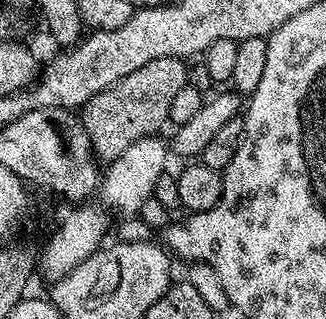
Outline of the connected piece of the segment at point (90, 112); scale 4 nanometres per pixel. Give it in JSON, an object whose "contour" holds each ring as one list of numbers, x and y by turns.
{"contour":[[182,58,151,59,151,63,131,71,131,75,119,79,119,83,99,91,99,95,92,97,79,113,94,154,102,162,111,163,123,155,131,143,160,134,160,129,170,124,171,102,185,89,188,80,189,69]]}

